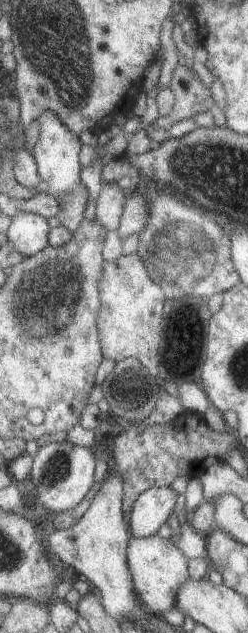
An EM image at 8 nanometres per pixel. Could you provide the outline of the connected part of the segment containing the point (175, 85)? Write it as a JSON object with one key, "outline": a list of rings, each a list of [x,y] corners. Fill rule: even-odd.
{"outline":[[[185,63],[177,64],[168,87],[173,90],[175,96],[173,109],[171,113],[161,116],[150,126],[143,128],[147,133],[151,128],[169,130],[182,119],[210,111],[215,104],[210,88],[204,85],[197,73],[187,68]]]}

